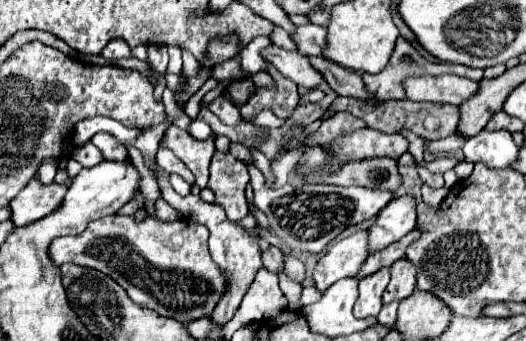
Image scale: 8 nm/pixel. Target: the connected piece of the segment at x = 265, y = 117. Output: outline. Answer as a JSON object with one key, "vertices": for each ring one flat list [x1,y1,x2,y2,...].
{"vertices":[[264,109,264,111,260,111,258,115,254,115,254,117,250,119,250,123,258,125,258,127,266,127,266,129,282,127,282,125,284,125,284,121,282,121,282,119,278,119,270,109]]}

